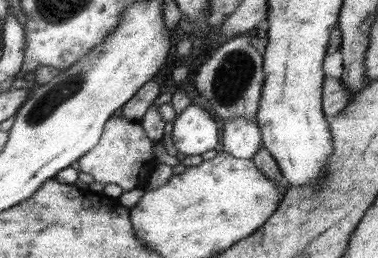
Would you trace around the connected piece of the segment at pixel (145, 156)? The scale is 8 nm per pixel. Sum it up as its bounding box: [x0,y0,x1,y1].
[76,116,156,192]

